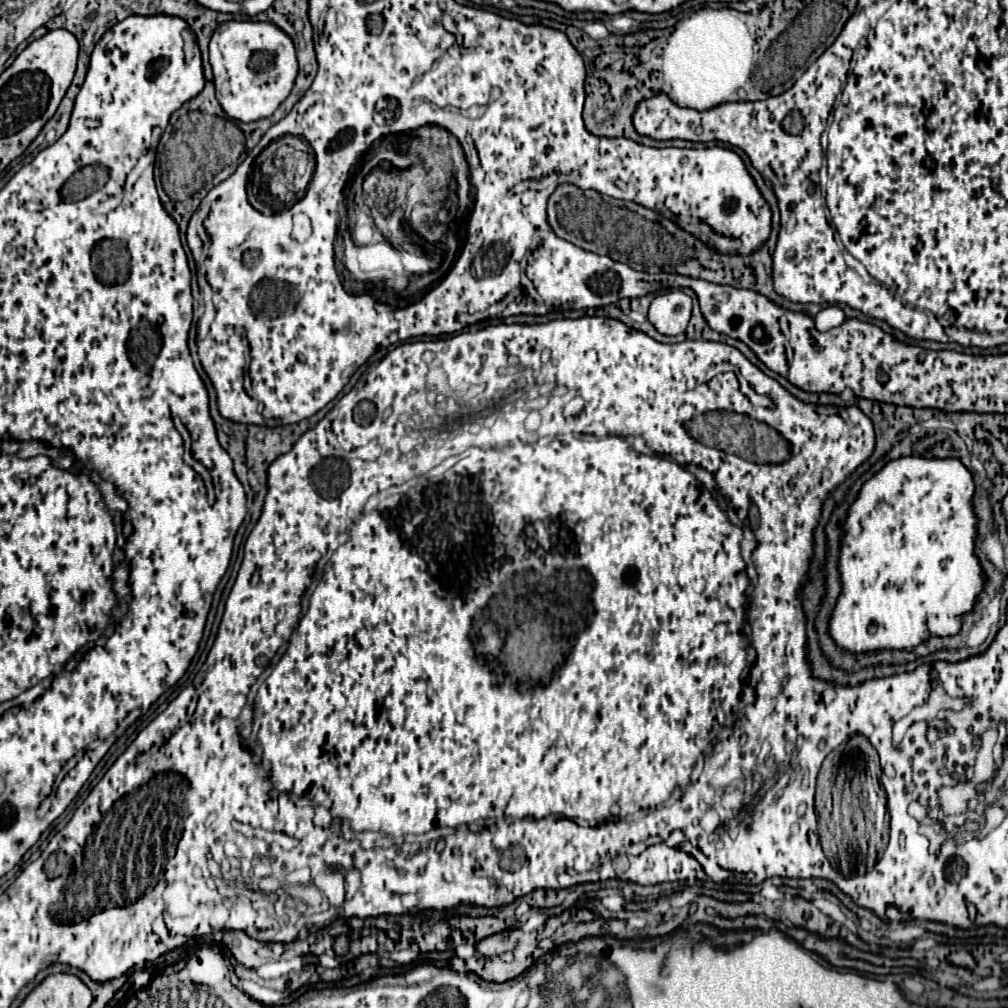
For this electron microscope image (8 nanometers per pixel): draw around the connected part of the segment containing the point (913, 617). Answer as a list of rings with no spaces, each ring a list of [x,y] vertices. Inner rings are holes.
[[[902,456],[898,460],[890,460],[882,470],[878,470],[870,480],[866,480],[856,496],[856,500],[848,508],[846,522],[842,522],[842,546],[840,546],[840,580],[842,580],[842,592],[832,608],[830,622],[828,622],[828,634],[836,642],[838,648],[852,652],[852,654],[866,654],[866,652],[882,652],[882,650],[914,650],[922,642],[928,642],[930,638],[946,638],[960,632],[964,616],[974,610],[974,604],[984,590],[986,576],[982,570],[982,562],[976,554],[976,530],[978,530],[978,516],[974,512],[974,474],[962,464],[958,458],[924,458],[924,456]],[[918,478],[930,478],[930,508],[926,508],[926,494],[922,494],[922,500],[918,496],[916,482]]]

